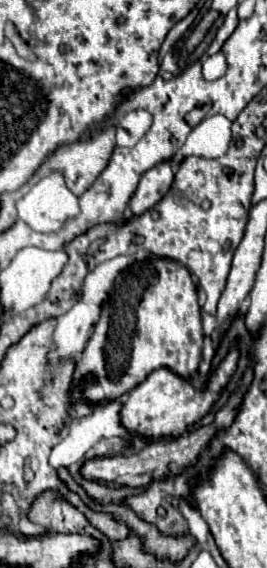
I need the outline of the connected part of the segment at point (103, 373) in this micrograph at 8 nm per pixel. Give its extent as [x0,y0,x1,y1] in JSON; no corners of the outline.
[72,258,204,404]

